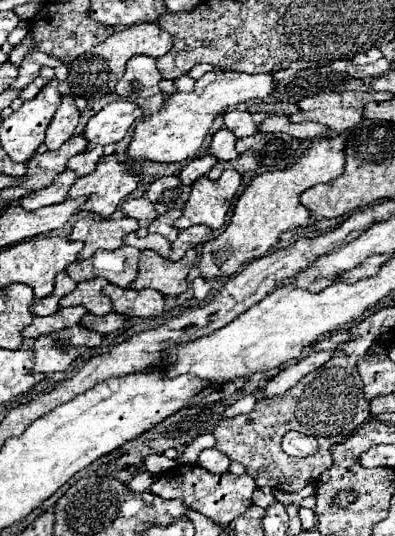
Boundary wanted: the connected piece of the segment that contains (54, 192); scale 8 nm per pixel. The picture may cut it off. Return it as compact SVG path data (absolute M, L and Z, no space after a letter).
M64 172L64 176L60 176L54 184L42 188L42 190L36 190L32 192L28 198L22 198L20 206L24 210L38 210L38 208L44 208L44 206L52 206L52 204L58 204L58 202L64 202L68 198L68 190L72 188L72 184L78 180L80 176L76 176L74 172Z

